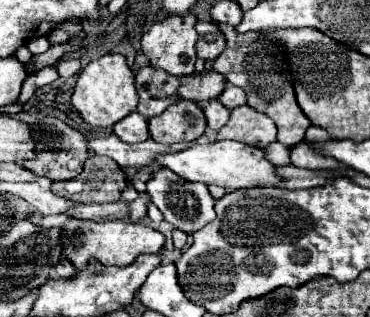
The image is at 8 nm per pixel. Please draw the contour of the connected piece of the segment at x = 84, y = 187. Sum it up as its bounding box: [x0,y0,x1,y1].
[52,155,128,203]

